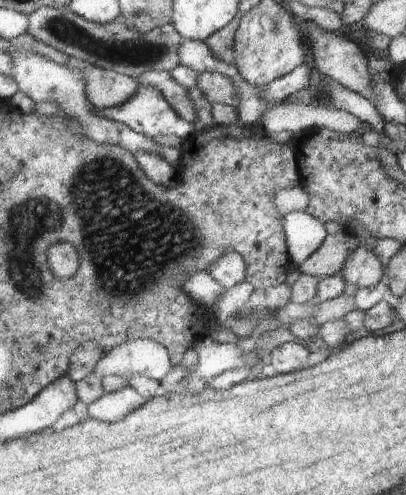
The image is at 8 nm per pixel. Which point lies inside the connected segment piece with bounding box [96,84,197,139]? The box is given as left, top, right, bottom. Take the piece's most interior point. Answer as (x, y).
(149, 112)

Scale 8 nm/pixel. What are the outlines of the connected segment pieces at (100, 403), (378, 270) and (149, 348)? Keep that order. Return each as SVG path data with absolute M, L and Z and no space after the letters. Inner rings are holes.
M131 388L116 393L105 393L97 402L87 406L89 416L103 422L119 422L129 416L133 410L141 408L147 402L142 394Z
M359 247L345 263L341 274L349 284L355 284L360 289L376 285L385 276L385 264L378 254L369 247Z
M135 339L111 349L93 373L103 378L109 375L126 379L142 376L161 382L173 367L165 346L151 339Z

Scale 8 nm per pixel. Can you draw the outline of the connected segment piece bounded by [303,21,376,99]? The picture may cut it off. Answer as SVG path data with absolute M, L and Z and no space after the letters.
M314 21L305 22L305 31L313 46L313 59L319 72L335 79L347 88L354 90L368 99L374 98L374 76L376 75L369 67L369 60L363 49L348 40L344 35L333 34L326 31Z

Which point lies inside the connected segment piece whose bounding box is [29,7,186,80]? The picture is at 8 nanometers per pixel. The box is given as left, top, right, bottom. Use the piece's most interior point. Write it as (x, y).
(116, 46)

